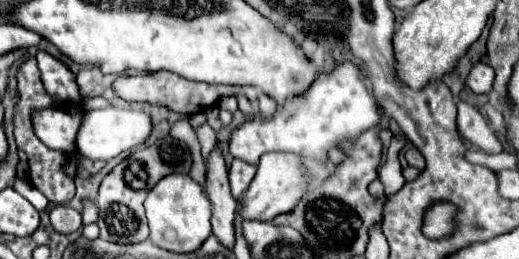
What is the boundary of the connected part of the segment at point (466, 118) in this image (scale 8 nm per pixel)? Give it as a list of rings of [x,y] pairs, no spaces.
[[[457,103],[457,131],[459,135],[485,153],[501,153],[503,143],[497,139],[489,121],[471,105]]]

